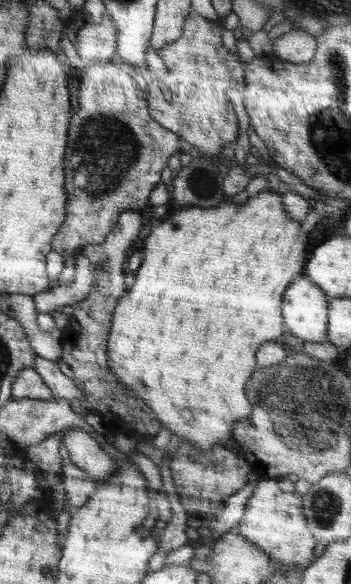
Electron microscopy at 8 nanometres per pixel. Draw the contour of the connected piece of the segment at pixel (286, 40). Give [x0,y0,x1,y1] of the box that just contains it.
[273,29,317,64]

